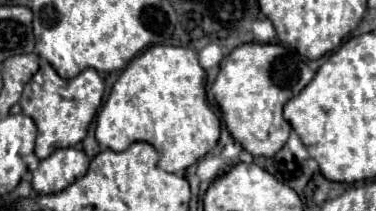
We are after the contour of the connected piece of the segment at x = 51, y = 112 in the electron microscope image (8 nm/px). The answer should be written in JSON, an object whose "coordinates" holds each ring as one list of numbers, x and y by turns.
{"coordinates":[[40,59,38,73,30,79,20,97,22,113,32,117,38,127,34,149,36,157,46,159,54,149,74,147,76,143,80,143,86,137,86,131,102,103,102,95,104,95,104,81,96,69,84,69,74,79,62,79,48,61]]}

